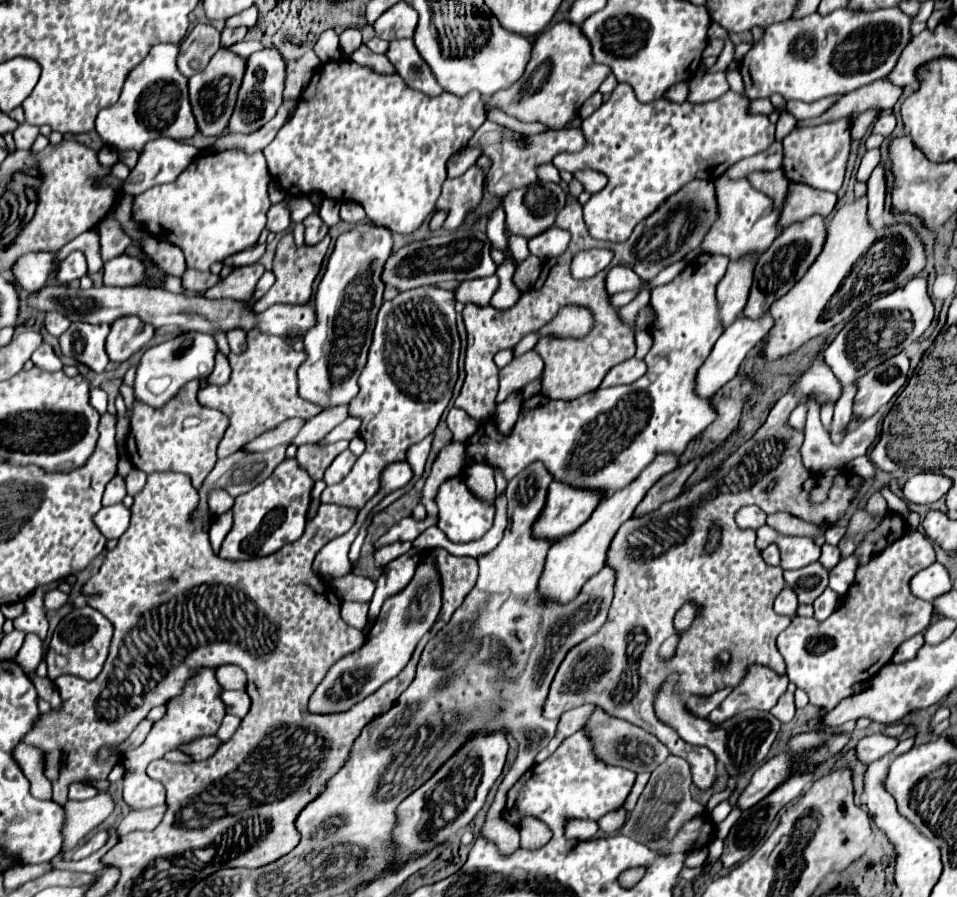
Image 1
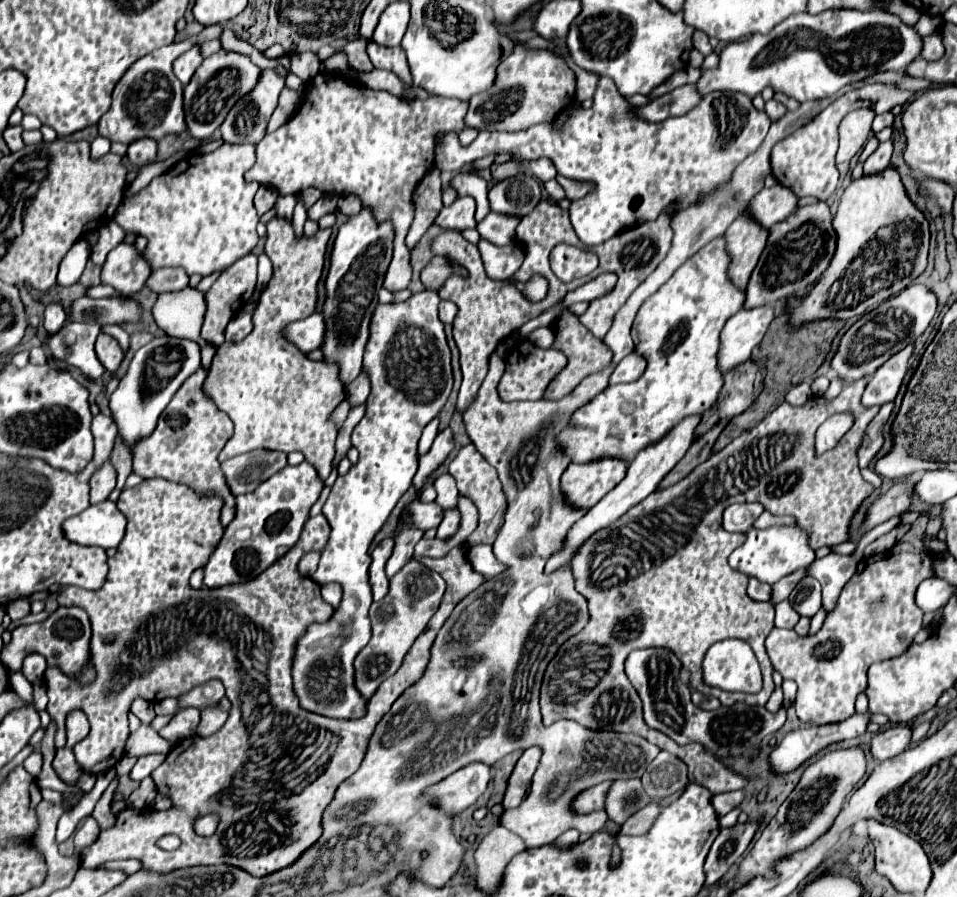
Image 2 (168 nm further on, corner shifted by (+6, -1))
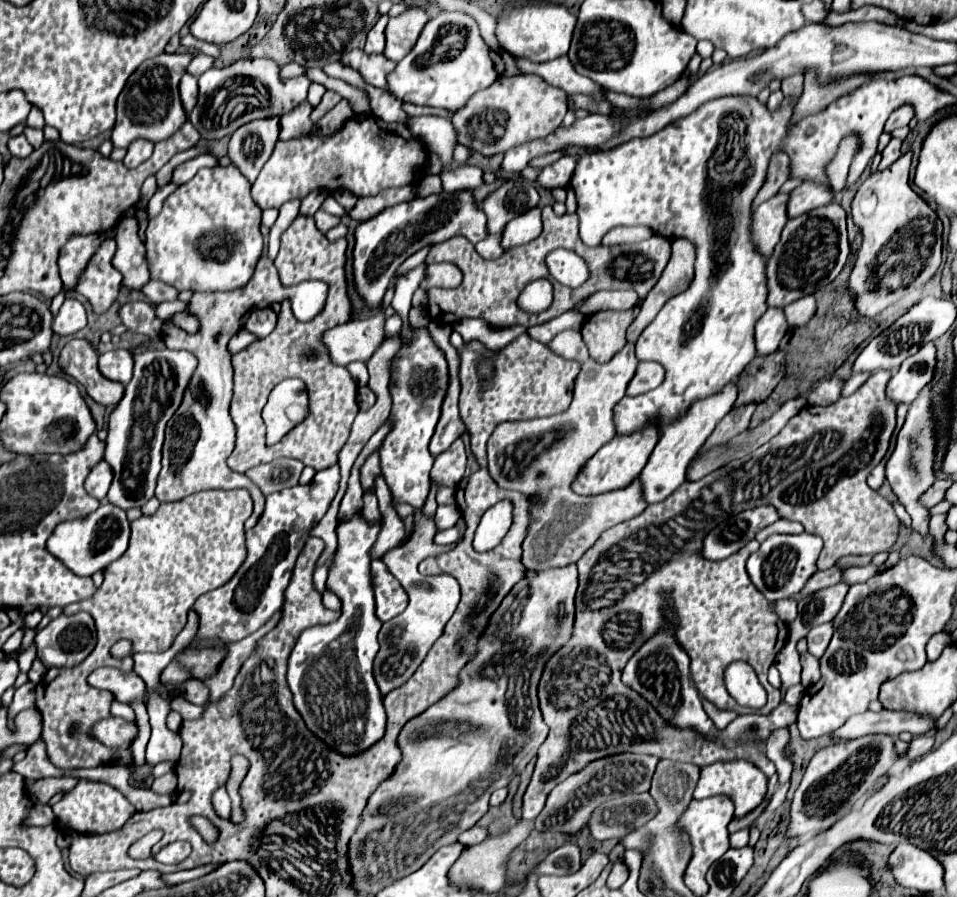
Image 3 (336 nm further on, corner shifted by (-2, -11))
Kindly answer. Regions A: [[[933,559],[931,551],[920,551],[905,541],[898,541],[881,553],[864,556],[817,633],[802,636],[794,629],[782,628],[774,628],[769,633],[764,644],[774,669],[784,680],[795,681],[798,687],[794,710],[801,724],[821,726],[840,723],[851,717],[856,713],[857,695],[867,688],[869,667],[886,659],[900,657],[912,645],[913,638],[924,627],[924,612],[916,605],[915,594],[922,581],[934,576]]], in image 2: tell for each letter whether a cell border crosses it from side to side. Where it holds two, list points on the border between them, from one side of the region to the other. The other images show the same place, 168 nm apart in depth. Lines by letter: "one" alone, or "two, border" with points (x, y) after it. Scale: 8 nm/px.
A: one

